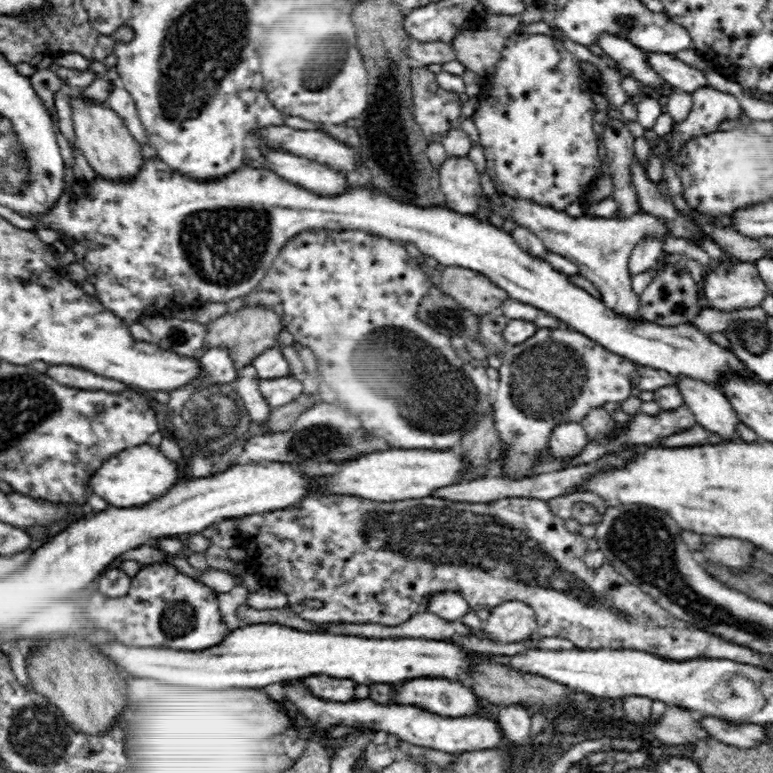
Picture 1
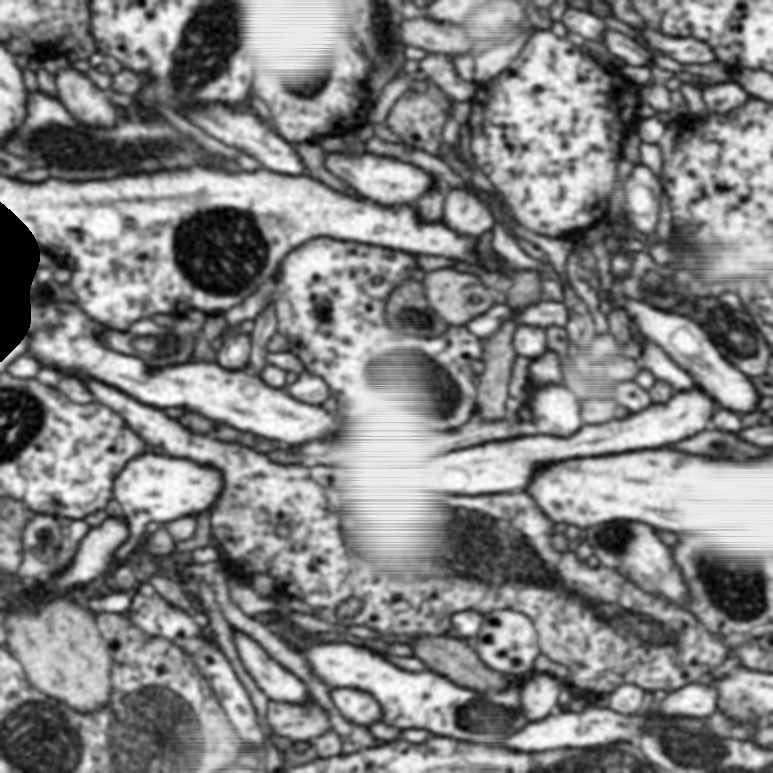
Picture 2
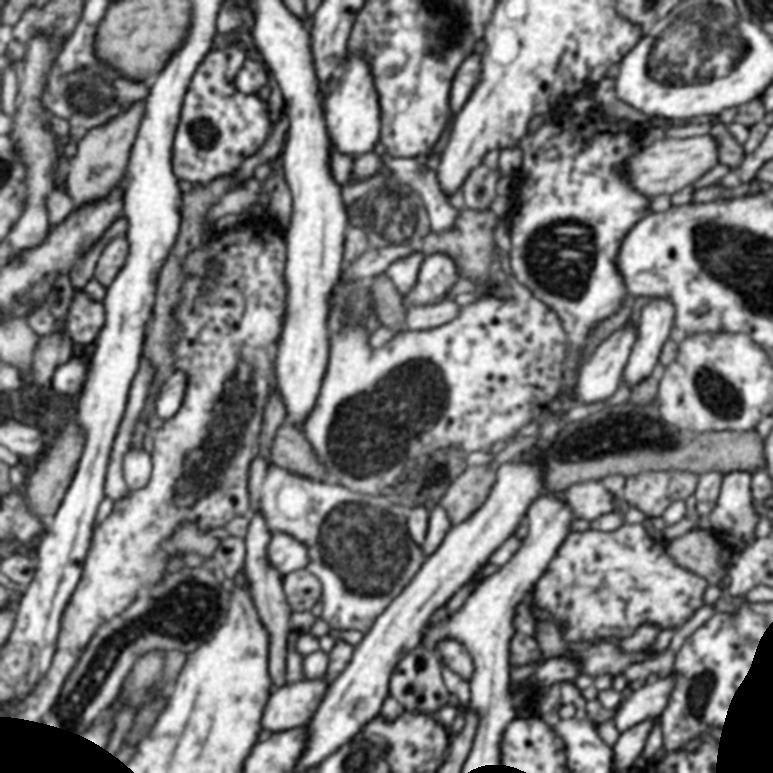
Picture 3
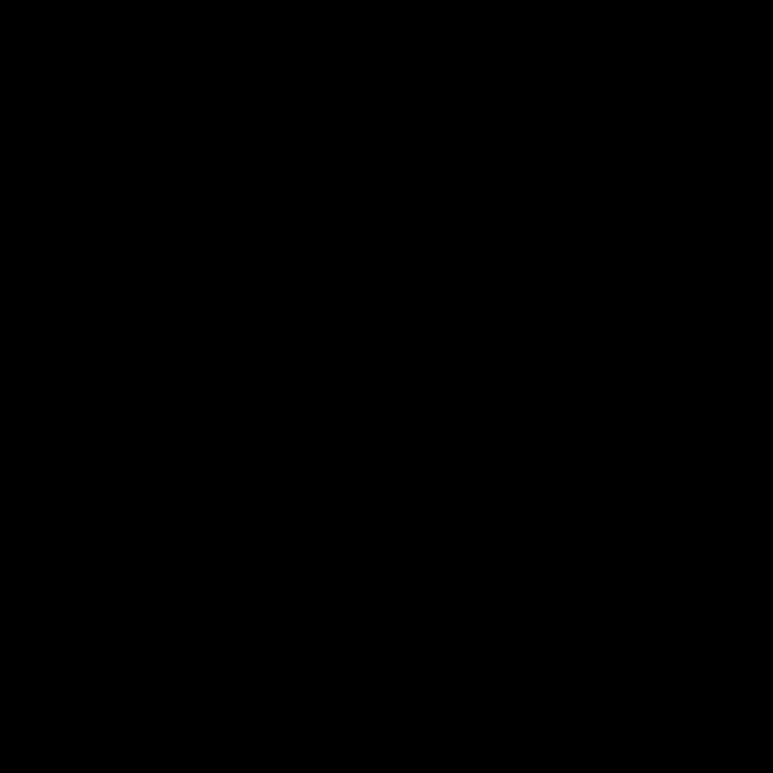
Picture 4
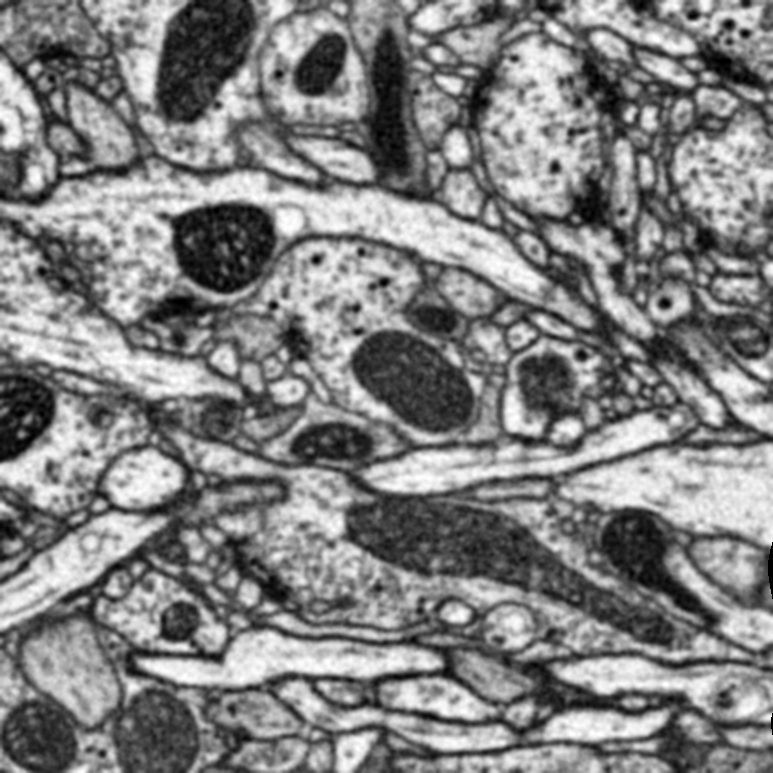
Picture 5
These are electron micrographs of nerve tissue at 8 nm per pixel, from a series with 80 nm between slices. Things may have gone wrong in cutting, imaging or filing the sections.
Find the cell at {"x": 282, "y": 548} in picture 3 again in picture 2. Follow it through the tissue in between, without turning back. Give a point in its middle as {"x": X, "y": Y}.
{"x": 556, "y": 410}

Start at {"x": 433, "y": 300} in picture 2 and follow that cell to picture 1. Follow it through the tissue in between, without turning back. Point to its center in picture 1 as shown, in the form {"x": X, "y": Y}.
{"x": 480, "y": 295}

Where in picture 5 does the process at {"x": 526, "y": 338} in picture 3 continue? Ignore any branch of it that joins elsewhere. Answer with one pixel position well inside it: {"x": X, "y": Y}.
{"x": 343, "y": 301}

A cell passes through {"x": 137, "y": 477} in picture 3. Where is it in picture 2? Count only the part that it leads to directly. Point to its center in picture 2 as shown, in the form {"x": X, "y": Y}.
{"x": 508, "y": 642}

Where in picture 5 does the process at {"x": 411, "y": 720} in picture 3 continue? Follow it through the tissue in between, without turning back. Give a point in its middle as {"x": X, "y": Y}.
{"x": 750, "y": 291}

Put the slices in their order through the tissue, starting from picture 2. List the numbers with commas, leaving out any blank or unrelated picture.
2, 5, 1, 3

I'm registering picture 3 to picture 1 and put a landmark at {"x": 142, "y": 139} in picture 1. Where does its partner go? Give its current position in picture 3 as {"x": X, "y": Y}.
{"x": 678, "y": 197}

